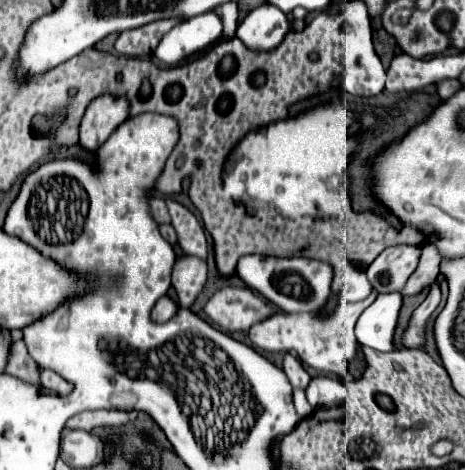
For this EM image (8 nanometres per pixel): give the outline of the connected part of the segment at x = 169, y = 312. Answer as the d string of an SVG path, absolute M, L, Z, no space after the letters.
M163 296L163 298L159 298L157 304L153 306L153 310L151 310L151 320L153 320L153 322L167 322L169 318L175 316L177 308L179 308L179 306L177 306L169 296Z

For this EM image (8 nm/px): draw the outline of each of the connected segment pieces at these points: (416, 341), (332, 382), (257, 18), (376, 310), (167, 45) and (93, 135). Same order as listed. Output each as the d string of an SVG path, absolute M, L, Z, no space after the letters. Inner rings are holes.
M435 282L435 286L431 286L431 290L429 290L429 296L411 314L409 326L403 332L403 344L407 348L423 348L425 346L425 328L427 328L427 322L429 322L431 314L439 306L439 300L441 300L441 290L439 290L439 284Z
M317 376L307 386L307 400L315 410L341 406L343 398L347 398L347 386L339 378Z
M261 4L253 8L245 20L237 28L237 38L243 40L247 48L253 50L273 50L283 40L283 34L289 30L299 30L287 14L283 14L273 4ZM279 26L279 38L275 36L275 28Z
M379 294L379 298L361 314L357 322L357 338L361 346L375 348L379 352L391 352L393 332L397 326L397 316L401 308L401 294Z
M199 14L173 26L155 48L155 58L165 64L177 64L195 52L205 50L223 34L223 24L217 14Z
M99 96L95 98L81 120L79 144L81 148L95 152L113 132L127 120L129 102L117 96Z

